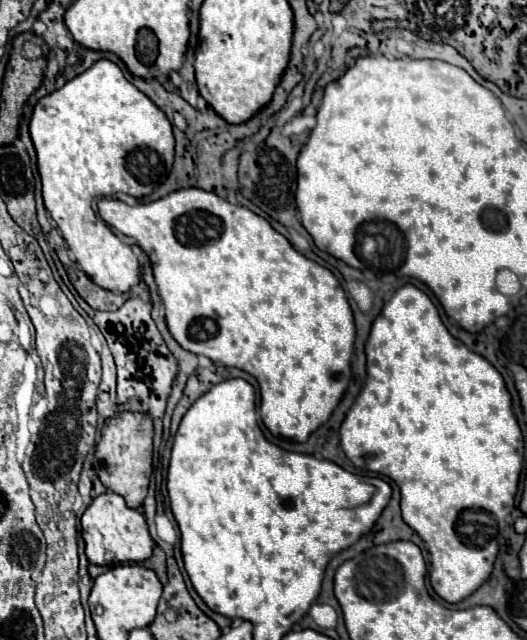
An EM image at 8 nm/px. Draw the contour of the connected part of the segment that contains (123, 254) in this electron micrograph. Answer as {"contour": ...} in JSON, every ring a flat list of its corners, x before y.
{"contour":[[99,59,61,89,39,99,29,131,37,151,45,207,77,257,77,263,107,291,125,293,141,283,135,253,103,219,97,219,91,203,95,197,111,197,117,191,143,197,167,179,175,147,169,119,147,95,125,79,113,61]]}

